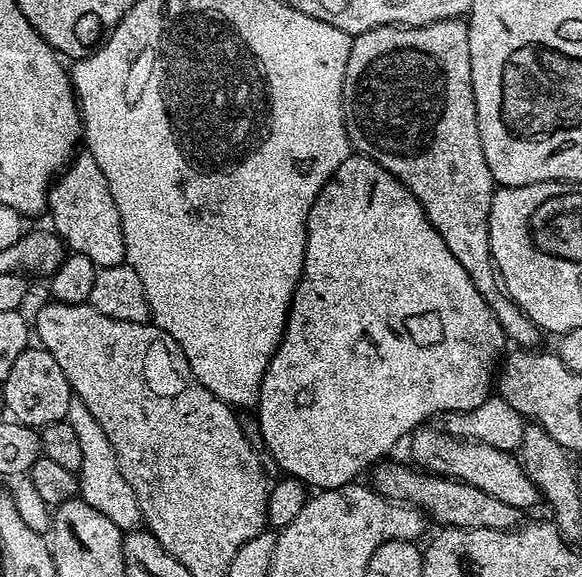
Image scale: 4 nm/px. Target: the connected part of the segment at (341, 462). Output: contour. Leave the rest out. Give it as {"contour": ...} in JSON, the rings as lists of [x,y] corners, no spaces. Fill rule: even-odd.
{"contour":[[[349,155],[342,167],[334,171],[334,175],[322,187],[318,199],[314,199],[314,207],[310,207],[308,216],[308,234],[306,235],[306,255],[304,270],[300,276],[298,287],[292,296],[292,306],[288,309],[288,321],[284,325],[284,338],[276,354],[270,359],[266,375],[260,388],[260,437],[268,448],[276,465],[287,476],[297,477],[313,490],[337,489],[343,485],[351,485],[357,480],[359,473],[367,474],[377,463],[385,460],[388,453],[400,440],[407,438],[417,427],[423,426],[427,417],[470,411],[482,407],[494,389],[494,378],[498,373],[498,362],[505,352],[506,338],[498,319],[494,319],[494,311],[478,295],[478,287],[470,283],[470,275],[466,275],[462,263],[450,255],[450,247],[446,247],[442,235],[434,231],[422,203],[398,178],[390,175],[373,157]]]}

